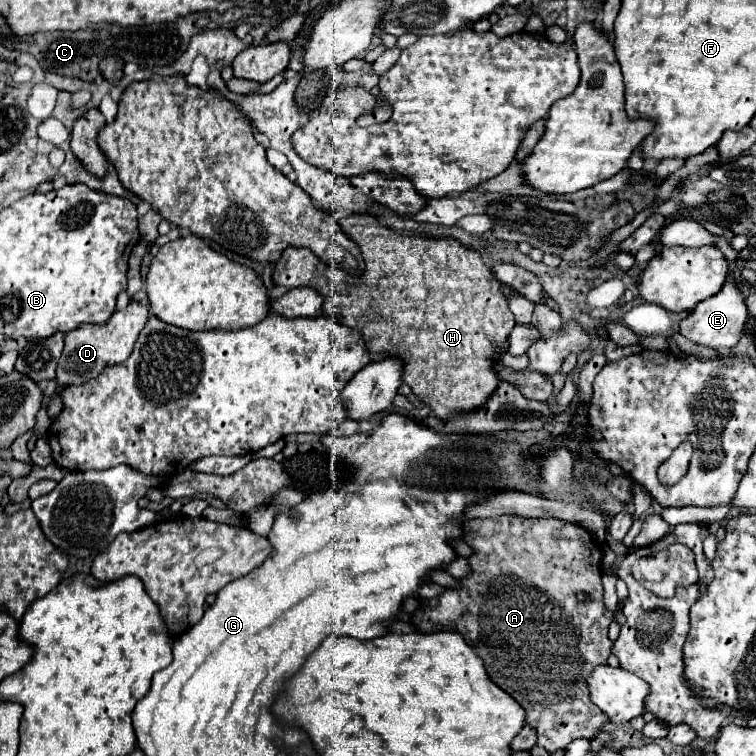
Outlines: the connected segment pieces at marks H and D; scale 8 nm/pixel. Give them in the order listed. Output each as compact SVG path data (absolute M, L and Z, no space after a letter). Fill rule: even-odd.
M348 215L342 221L342 229L348 237L356 241L366 259L366 271L360 277L350 275L344 269L330 267L324 259L318 257L298 257L298 253L282 253L280 261L274 267L274 283L286 289L292 287L312 287L324 295L324 315L336 317L362 333L370 361L384 357L396 357L404 365L402 381L410 385L412 393L420 397L440 421L448 421L452 413L470 413L470 409L482 409L486 397L498 387L498 375L494 371L494 359L500 347L508 347L508 337L514 329L514 315L508 309L504 295L500 293L500 281L490 273L490 267L484 263L482 255L468 251L454 239L428 239L416 235L398 235L388 227L382 227L372 215ZM410 305L422 309L422 321L408 321L398 317L400 311Z
M130 301L124 309L116 311L106 325L80 325L78 329L66 333L64 353L56 367L56 383L60 387L82 385L82 383L94 379L104 367L126 361L128 355L132 353L132 347L134 347L142 327L146 325L148 317L150 317L148 307L142 307L140 303Z

